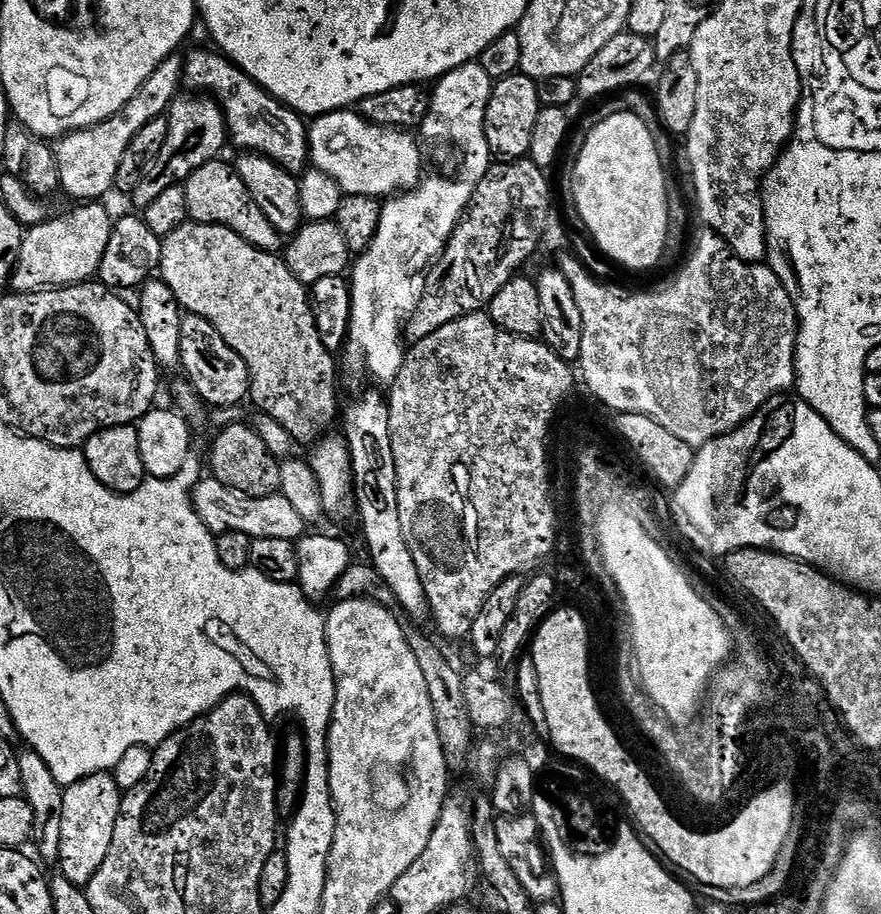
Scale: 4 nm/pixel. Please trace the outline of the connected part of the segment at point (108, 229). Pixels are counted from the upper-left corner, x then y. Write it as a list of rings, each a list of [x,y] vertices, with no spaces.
[[[88,202],[76,206],[69,216],[50,218],[27,229],[16,271],[12,273],[11,287],[16,292],[35,292],[91,281],[99,273],[114,225],[114,216],[104,206],[100,202]]]

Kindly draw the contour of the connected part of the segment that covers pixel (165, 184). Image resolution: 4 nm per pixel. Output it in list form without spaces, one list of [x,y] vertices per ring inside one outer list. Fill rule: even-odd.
[[[188,94],[188,97],[172,101],[168,109],[168,133],[166,142],[154,163],[148,166],[140,177],[136,191],[131,193],[130,200],[137,204],[137,209],[143,210],[162,194],[162,190],[170,190],[175,184],[183,185],[185,180],[202,166],[221,155],[224,144],[229,143],[228,127],[224,121],[224,110],[215,99],[204,94]]]

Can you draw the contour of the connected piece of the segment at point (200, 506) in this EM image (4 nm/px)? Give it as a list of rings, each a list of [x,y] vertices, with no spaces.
[[[215,478],[201,479],[192,492],[192,505],[196,507],[196,513],[202,518],[202,522],[213,534],[222,532],[241,532],[251,536],[253,540],[262,538],[282,538],[283,540],[299,541],[305,535],[306,523],[302,515],[294,510],[294,506],[281,494],[275,496],[247,496],[230,486],[226,486],[221,480]]]

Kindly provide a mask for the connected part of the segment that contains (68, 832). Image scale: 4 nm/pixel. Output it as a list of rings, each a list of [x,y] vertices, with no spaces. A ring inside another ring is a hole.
[[[99,772],[76,784],[67,785],[63,795],[59,871],[70,882],[86,886],[108,857],[120,813],[122,792],[116,787],[112,774]]]

